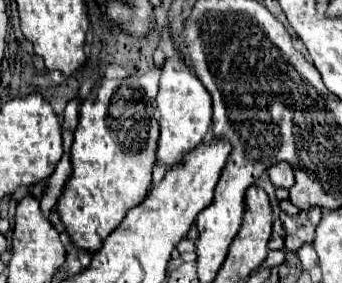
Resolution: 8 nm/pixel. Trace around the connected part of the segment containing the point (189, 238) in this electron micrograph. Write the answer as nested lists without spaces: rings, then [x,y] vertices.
[[[193,226],[189,230],[189,234],[177,244],[177,250],[183,254],[183,252],[193,252],[195,250],[195,244],[197,244],[197,228]]]

